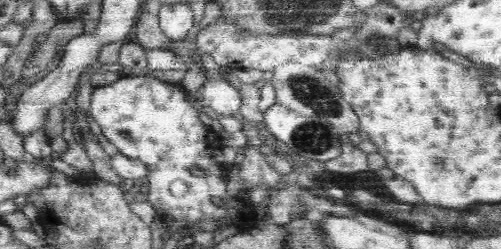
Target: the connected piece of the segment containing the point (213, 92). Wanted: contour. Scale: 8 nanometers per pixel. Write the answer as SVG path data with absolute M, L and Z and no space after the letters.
M206 79L199 91L204 104L208 104L220 116L233 116L240 110L240 92L227 81Z

